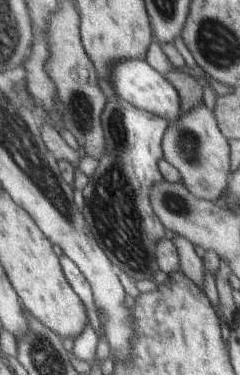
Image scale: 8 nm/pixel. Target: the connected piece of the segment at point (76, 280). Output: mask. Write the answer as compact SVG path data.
M66 254L62 255L62 264L64 273L67 274L68 281L71 282L76 293L83 298L84 307L86 307L86 313L88 313L88 321L100 342L102 332L97 310L95 309L92 285L90 285L90 281L88 281L86 276L80 271L78 264Z

